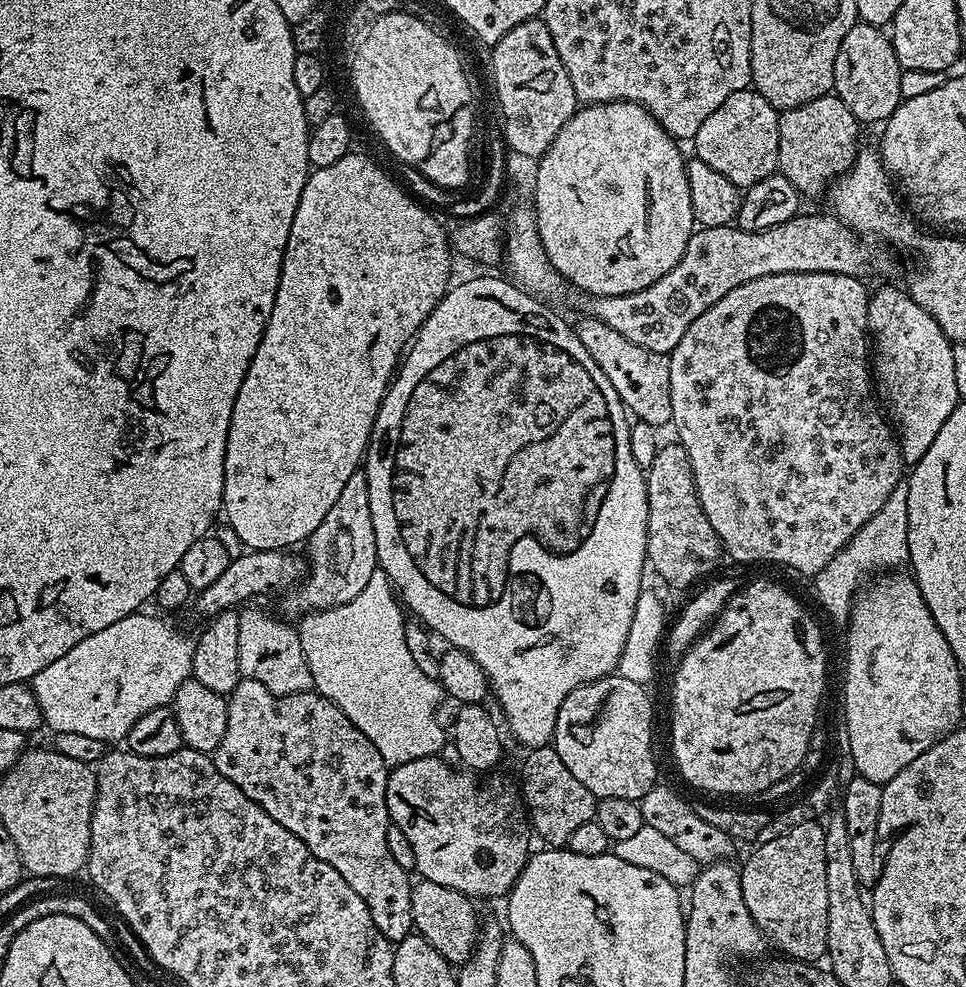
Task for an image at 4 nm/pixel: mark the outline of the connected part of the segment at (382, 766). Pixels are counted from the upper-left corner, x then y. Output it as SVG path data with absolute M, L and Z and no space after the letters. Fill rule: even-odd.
M242 678L227 702L226 734L222 734L222 742L218 742L215 752L211 753L214 766L230 778L246 798L262 806L274 822L286 826L290 834L297 836L314 858L322 858L322 862L334 866L334 870L346 878L346 886L353 888L358 898L366 902L374 926L382 930L387 940L395 942L409 936L413 931L410 910L413 881L409 873L394 862L386 846L386 830L390 823L386 786L390 768L384 763L382 754L378 754L374 742L370 742L334 702L315 690L275 696L262 682Z

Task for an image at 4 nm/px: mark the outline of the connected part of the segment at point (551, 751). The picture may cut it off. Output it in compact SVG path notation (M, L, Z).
M555 747L534 748L527 755L520 768L518 787L531 831L535 835L537 832L545 840L545 845L567 845L573 830L582 826L582 822L590 822L595 817L598 798L593 792L586 790L586 786L582 786L582 782L578 782L578 778L574 778L570 770L566 770L566 762L558 758Z

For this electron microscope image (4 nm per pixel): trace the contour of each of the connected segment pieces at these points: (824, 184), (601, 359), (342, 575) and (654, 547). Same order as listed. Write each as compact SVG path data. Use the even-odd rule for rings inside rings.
M835 94L814 98L800 108L779 113L778 170L797 190L801 197L820 196L830 185L852 169L857 152L861 151L861 121L854 118L848 106Z
M589 316L575 323L576 336L597 363L602 374L606 375L614 387L625 409L639 420L655 428L667 427L673 416L670 401L670 368L669 355L630 342L616 330L610 330L600 319Z
M362 470L350 474L342 494L338 494L338 502L330 506L330 514L322 518L318 530L314 530L314 534L308 537L307 548L310 563L306 575L295 590L283 597L284 604L290 611L296 612L295 614L318 612L321 608L342 606L362 594L366 582L370 582L370 574L374 574L378 567L374 522L370 518L370 486Z
M679 442L671 443L657 447L654 462L646 469L647 563L670 587L688 588L691 584L699 585L721 567L722 545L700 505L690 458Z

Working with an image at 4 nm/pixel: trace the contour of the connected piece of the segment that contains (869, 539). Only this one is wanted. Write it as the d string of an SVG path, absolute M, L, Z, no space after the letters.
M902 480L894 488L893 493L882 504L877 514L855 532L850 540L812 578L814 588L821 606L834 620L845 623L856 598L856 591L861 587L860 580L869 576L870 572L894 570L907 563L909 556L909 486Z

